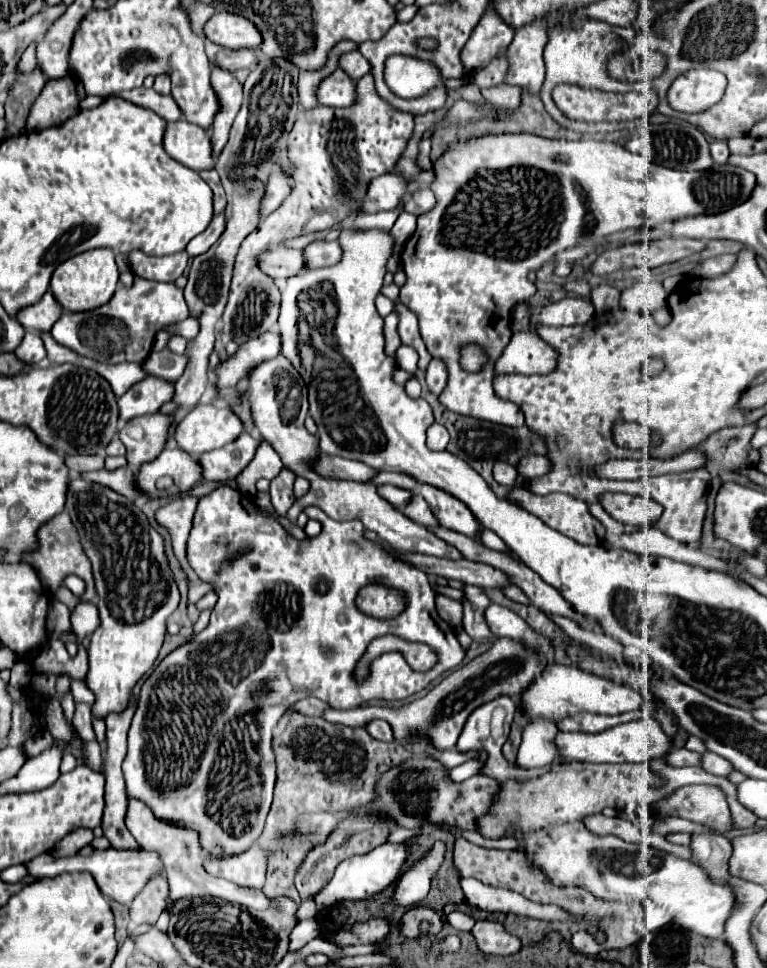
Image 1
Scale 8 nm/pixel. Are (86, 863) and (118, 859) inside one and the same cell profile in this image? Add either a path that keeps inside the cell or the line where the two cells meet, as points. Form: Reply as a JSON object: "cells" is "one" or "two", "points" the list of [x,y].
{"cells":"one","points":[[103,865]]}

